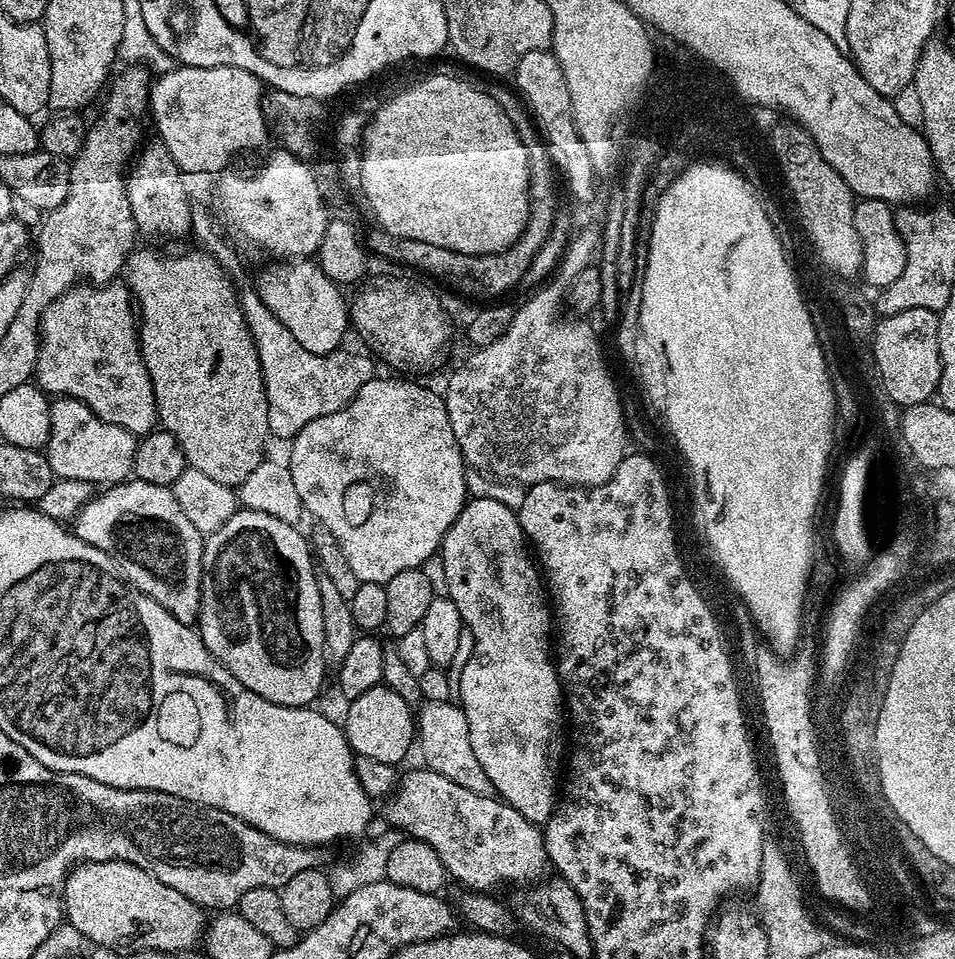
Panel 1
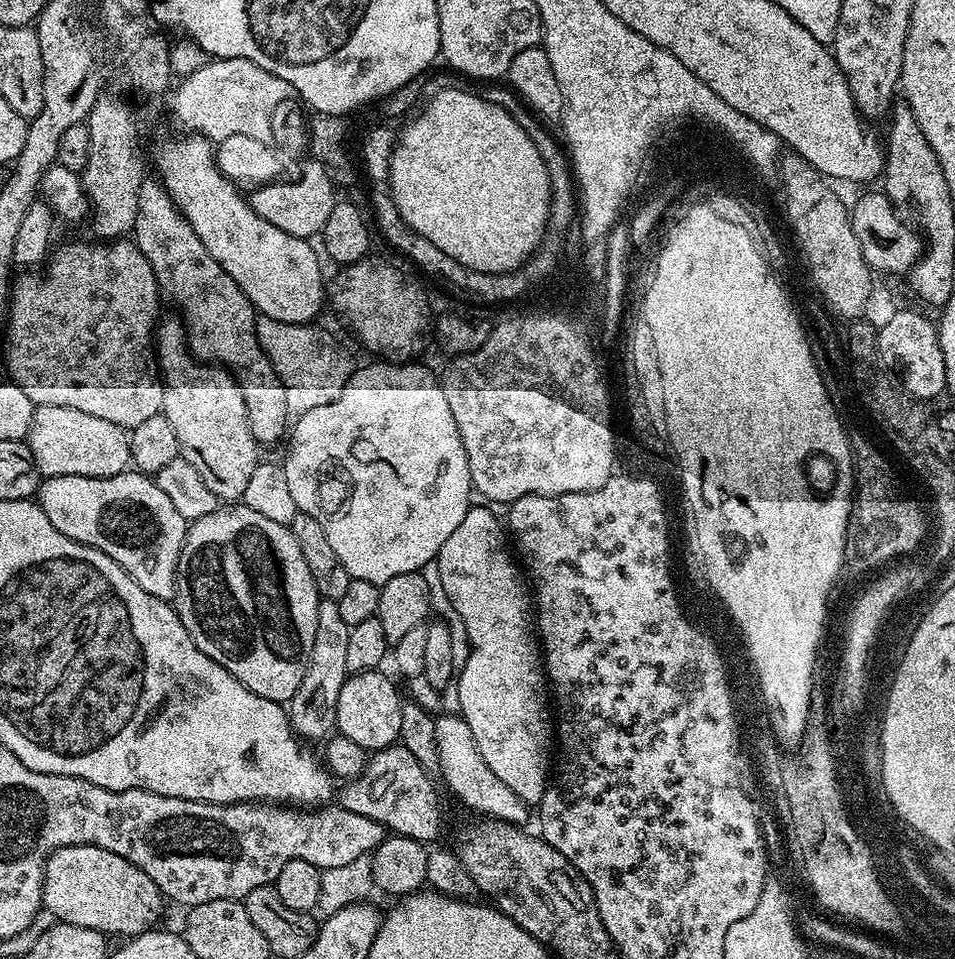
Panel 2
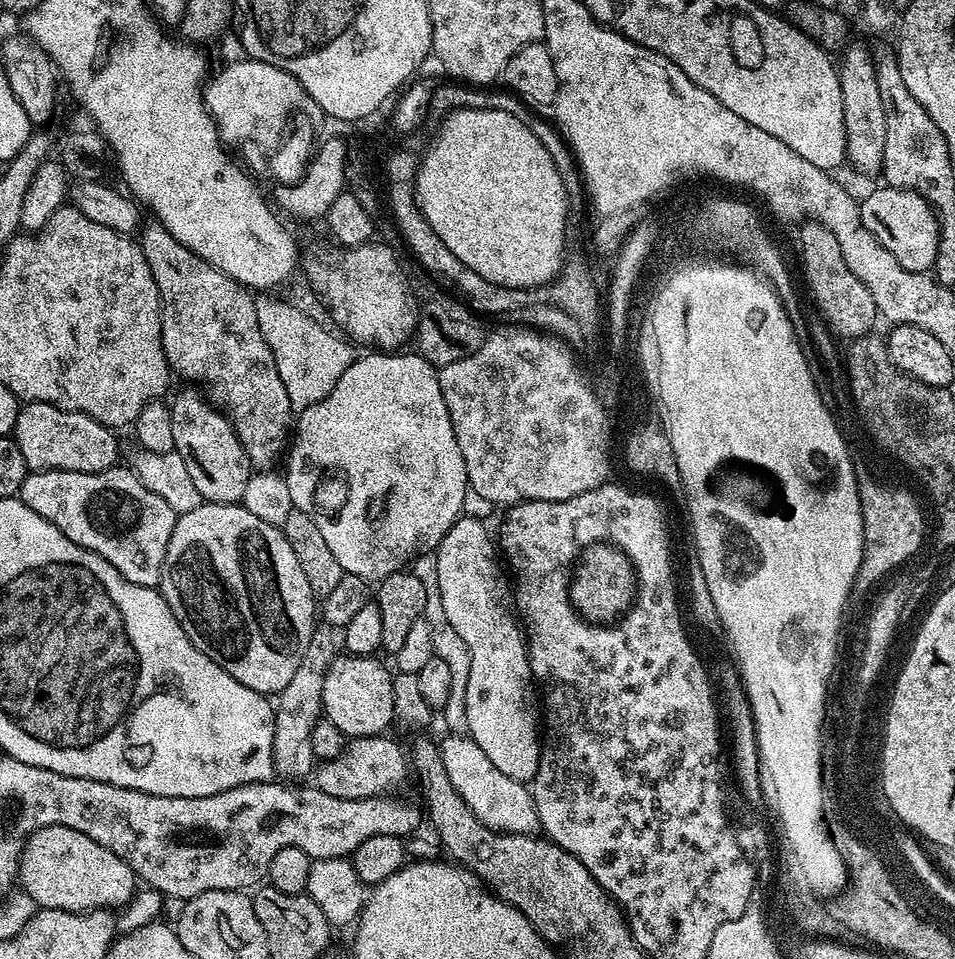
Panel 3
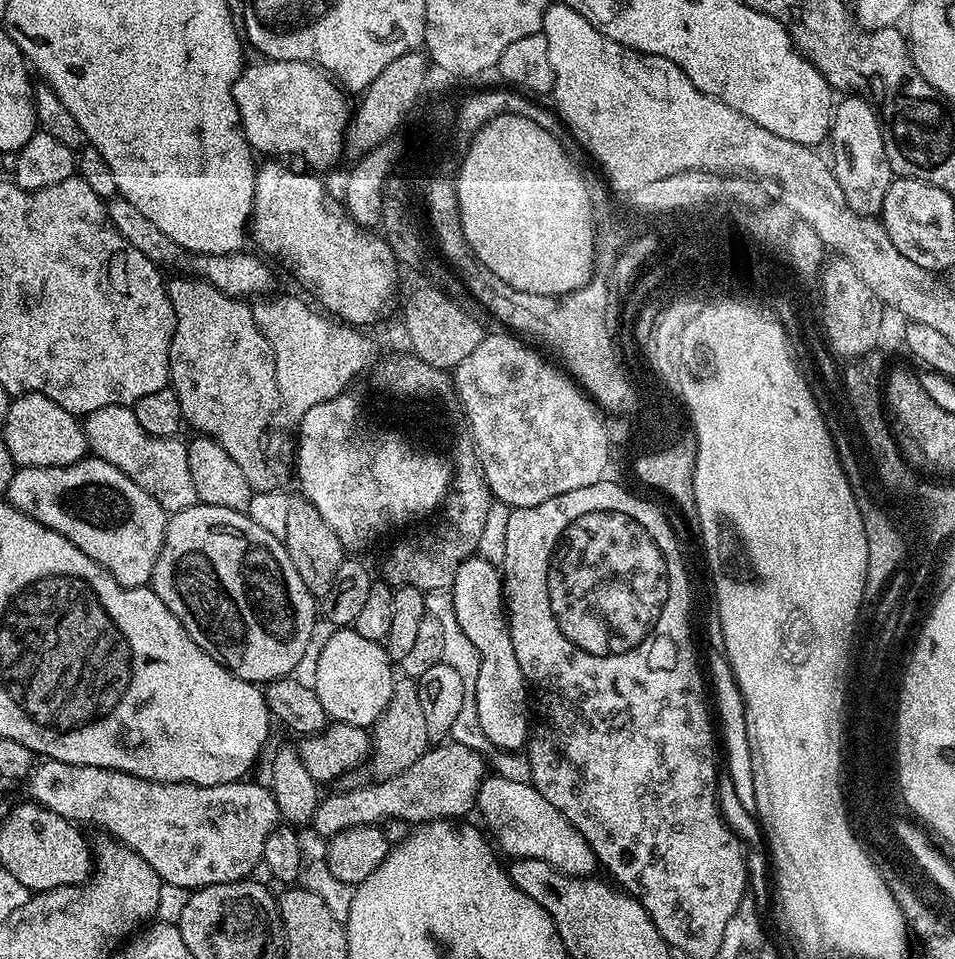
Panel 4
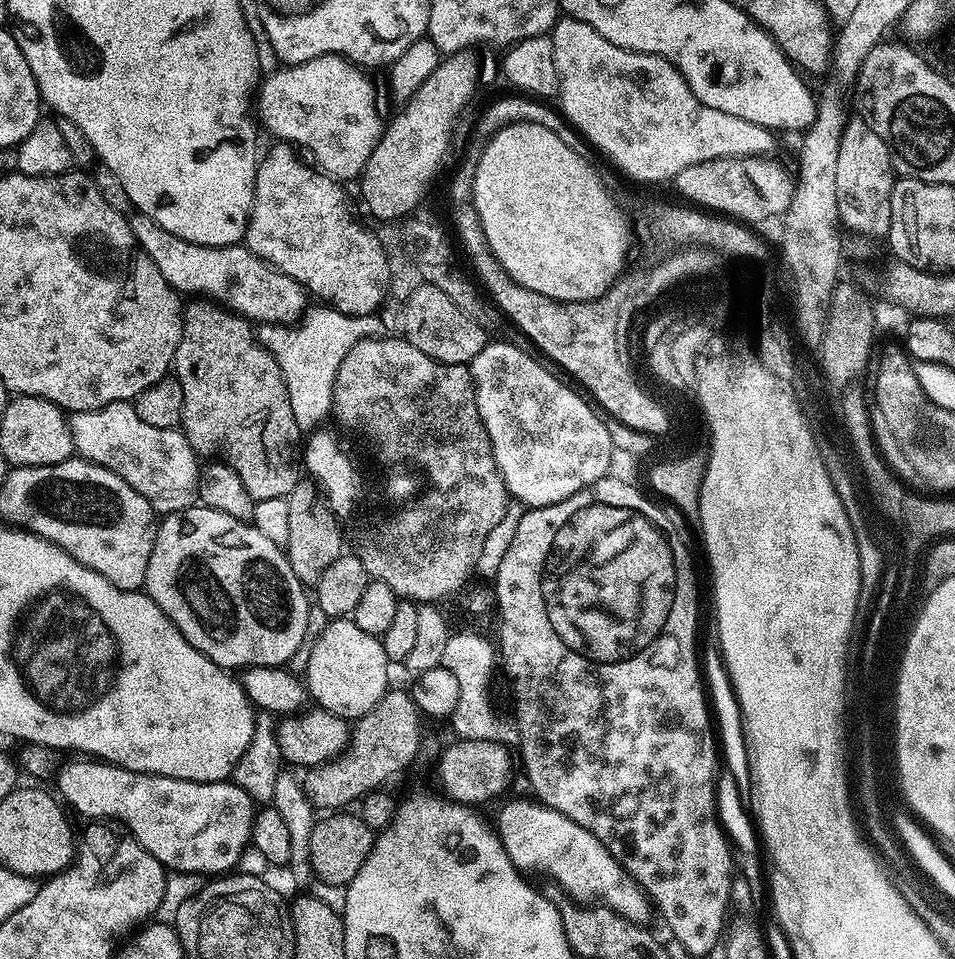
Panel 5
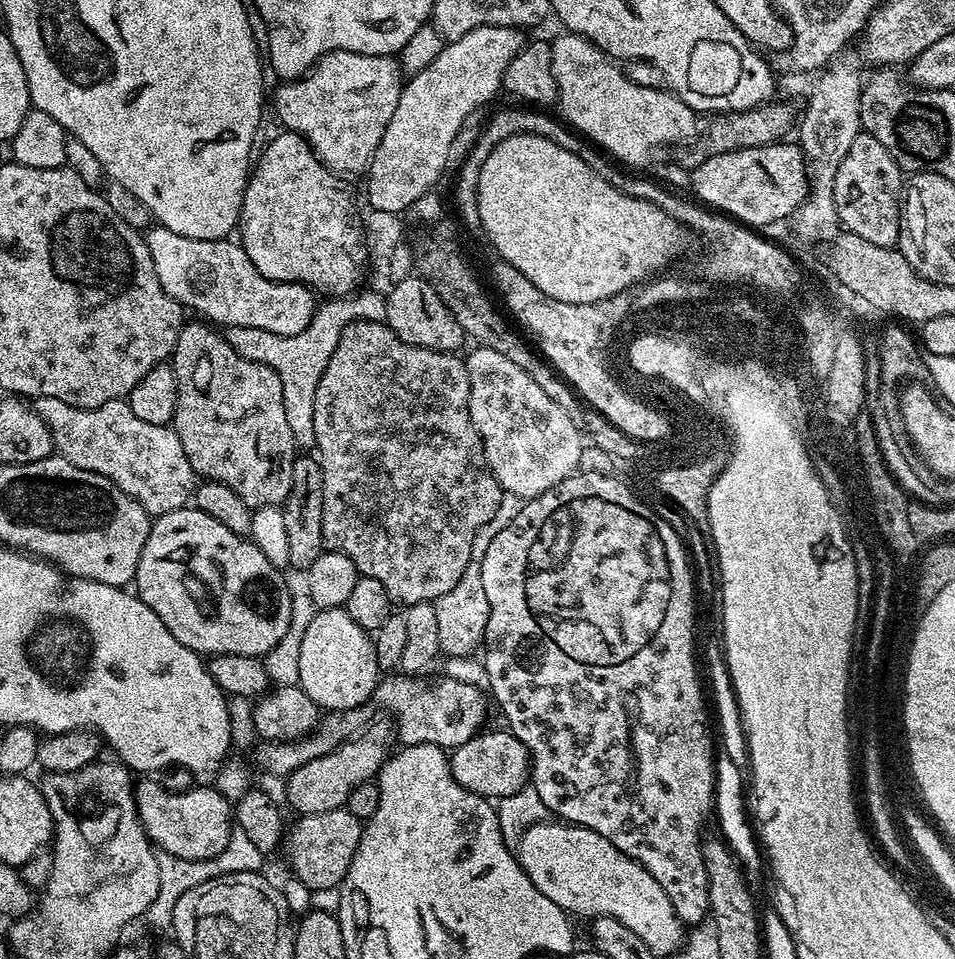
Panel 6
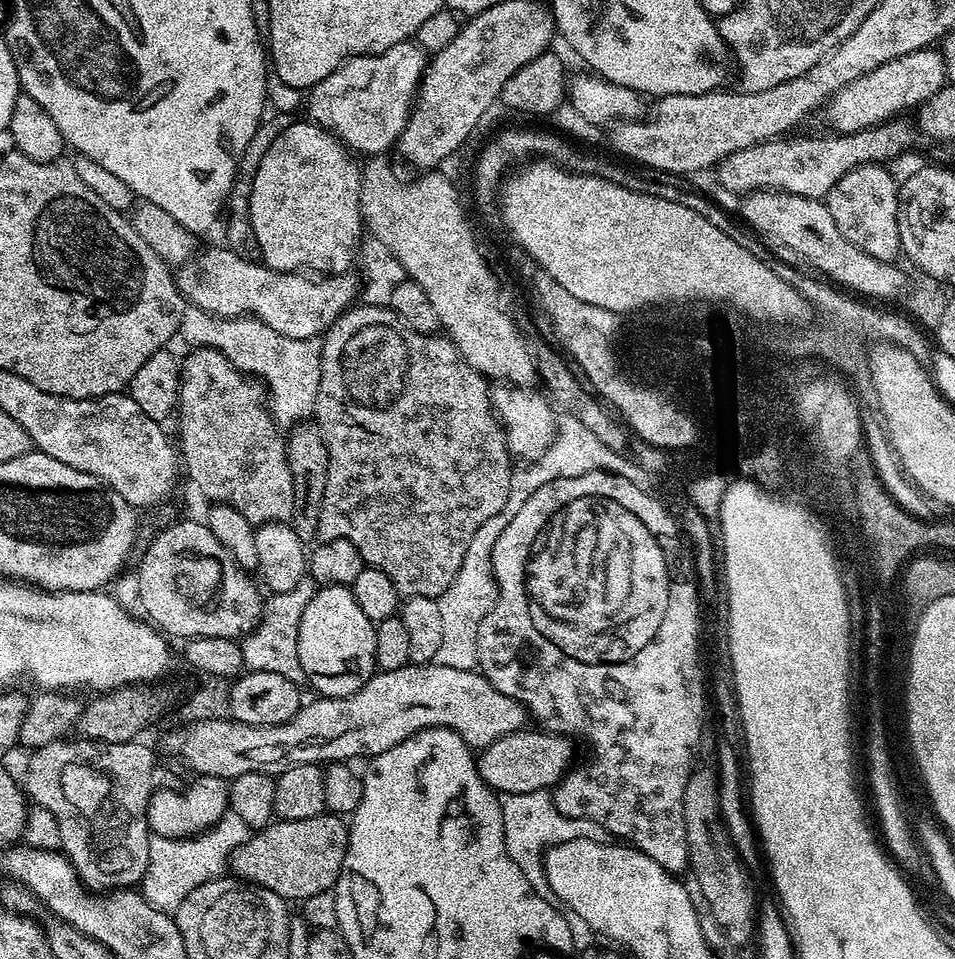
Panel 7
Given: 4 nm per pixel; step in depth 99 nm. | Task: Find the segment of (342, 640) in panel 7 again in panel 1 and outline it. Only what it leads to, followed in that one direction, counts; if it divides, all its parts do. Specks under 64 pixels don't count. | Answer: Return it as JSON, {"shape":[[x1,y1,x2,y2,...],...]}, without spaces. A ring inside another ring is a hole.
{"shape":[[381,683,366,690,366,694,358,694,358,698,347,701,346,707,348,713,342,719,342,727,353,753,356,756,375,758,378,762,403,765,408,751,411,748,413,751,418,736,414,712,408,703]]}

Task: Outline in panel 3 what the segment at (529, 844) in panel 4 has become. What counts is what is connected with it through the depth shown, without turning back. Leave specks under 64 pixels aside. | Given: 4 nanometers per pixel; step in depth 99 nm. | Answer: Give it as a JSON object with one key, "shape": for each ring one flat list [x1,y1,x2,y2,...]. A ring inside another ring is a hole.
{"shape":[[448,734,446,736,448,737,445,740,439,741,442,762,454,790,458,790,458,794,462,798,462,802,466,802,466,806,470,806,472,813,493,832,513,832,519,836,533,835,540,828,540,819,532,801,531,791,521,781,506,778,506,774,502,774,502,770,498,770,498,766,494,766,494,762,490,762,490,758,486,758,486,754,482,754,482,746,478,746,478,742,474,742,471,736,467,734]]}

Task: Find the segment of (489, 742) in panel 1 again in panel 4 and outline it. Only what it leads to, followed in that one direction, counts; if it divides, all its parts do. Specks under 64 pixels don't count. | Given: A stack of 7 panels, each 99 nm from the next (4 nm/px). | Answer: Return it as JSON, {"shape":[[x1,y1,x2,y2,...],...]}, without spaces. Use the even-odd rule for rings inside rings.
{"shape":[[480,554,469,555,457,566,450,591,458,626,462,634,466,634,473,642,480,659,474,681,478,726,496,749,523,749,530,736,529,689,514,654,514,642,510,638,501,573,497,565,495,568]]}

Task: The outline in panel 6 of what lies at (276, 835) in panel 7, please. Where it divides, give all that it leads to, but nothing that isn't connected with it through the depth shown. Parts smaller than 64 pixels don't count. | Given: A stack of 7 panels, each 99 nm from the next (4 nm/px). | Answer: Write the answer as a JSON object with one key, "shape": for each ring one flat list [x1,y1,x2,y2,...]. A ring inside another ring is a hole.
{"shape":[[347,807,326,810,322,814,300,816,297,824,287,829,282,852,288,855,287,867,313,893,320,894,327,888,339,889,350,870,350,862,358,850,362,820,348,812]]}

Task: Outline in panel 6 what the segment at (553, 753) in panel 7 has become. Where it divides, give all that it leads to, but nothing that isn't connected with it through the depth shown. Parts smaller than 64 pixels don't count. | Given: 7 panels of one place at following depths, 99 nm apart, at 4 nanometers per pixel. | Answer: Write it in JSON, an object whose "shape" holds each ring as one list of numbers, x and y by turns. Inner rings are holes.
{"shape":[[481,730,470,742,462,742,462,746,451,749,450,763,452,776,466,790,485,798,499,798,514,794,525,787,530,780,530,757,526,746,518,742,511,732,488,732]]}

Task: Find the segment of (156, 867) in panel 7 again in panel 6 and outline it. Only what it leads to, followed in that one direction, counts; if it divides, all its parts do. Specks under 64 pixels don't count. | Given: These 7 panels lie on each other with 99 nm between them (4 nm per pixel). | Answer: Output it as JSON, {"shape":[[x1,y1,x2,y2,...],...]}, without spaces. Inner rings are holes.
{"shape":[[235,827,229,835,227,847,214,859,182,859,169,852,159,851,156,855,156,862,158,864,158,895,145,912,144,920,158,930,167,931,172,926,174,906,177,905,178,898,187,890,192,890,194,886,213,880,214,877,224,876,226,873,261,871,264,865,264,854,240,828]]}

